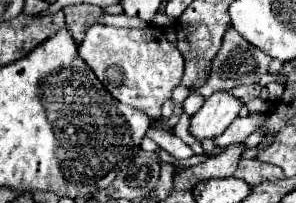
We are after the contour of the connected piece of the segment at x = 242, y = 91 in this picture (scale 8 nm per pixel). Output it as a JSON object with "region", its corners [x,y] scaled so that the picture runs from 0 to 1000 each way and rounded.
{"region":[[[851,414],[851,424],[804,424],[804,433],[784,433],[777,453],[797,463],[797,483],[818,483],[818,502],[838,502],[845,483],[872,473],[878,443],[885,443],[878,414]]]}

